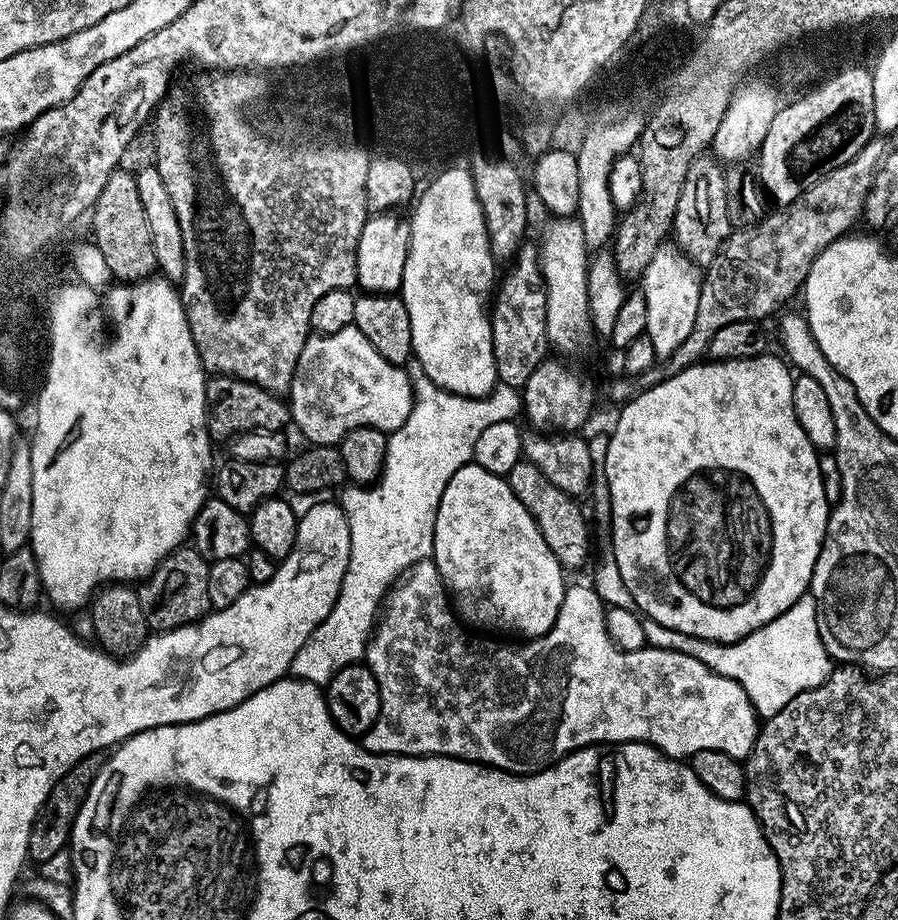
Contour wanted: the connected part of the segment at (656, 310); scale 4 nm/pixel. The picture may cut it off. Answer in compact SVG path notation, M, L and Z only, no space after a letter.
M679 250L668 251L654 254L642 277L642 291L646 298L646 334L650 342L654 342L654 350L660 358L672 356L674 350L686 342L690 330L694 330L702 283L702 272L697 265L689 262Z

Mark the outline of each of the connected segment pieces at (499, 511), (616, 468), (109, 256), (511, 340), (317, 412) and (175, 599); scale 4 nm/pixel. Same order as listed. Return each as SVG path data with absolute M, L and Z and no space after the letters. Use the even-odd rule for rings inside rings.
M475 462L466 463L456 471L454 478L450 478L438 506L431 559L435 560L440 577L444 579L444 587L450 597L451 607L465 625L473 629L489 628L492 632L513 632L516 636L524 636L516 638L539 638L546 635L554 626L554 618L558 614L564 597L565 573L561 569L558 558L554 558L554 554L546 546L546 538L542 538L542 534L536 529L536 523L532 521L532 516L526 510L526 506L522 506L522 502L518 502L518 498L510 490L505 477L490 474L490 470L486 470L481 464Z
M768 355L701 362L691 364L686 370L673 376L665 375L661 384L636 393L619 409L620 417L612 428L608 449L604 452L602 470L610 482L612 499L610 551L616 555L622 582L626 590L630 590L633 605L649 620L670 630L697 636L699 640L710 640L714 644L732 644L743 636L749 636L754 630L766 626L766 622L790 610L790 606L794 606L798 598L805 596L812 582L814 562L818 562L828 525L830 505L822 490L818 449L812 445L810 438L806 438L806 430L798 426L798 418L794 414L793 373L779 355Z
M117 170L110 174L102 194L98 194L90 209L92 216L91 239L98 246L105 269L116 275L120 282L139 282L149 279L157 271L154 258L154 242L150 226L146 222L146 210L142 210L142 198L138 198L136 177L130 171Z
M521 247L519 256L505 271L509 272L505 276L503 273L490 312L497 381L517 390L523 389L526 378L538 370L550 352L546 326L546 286L540 273L537 249L528 247Z
M354 326L325 336L309 335L292 375L292 389L286 397L290 405L291 423L300 427L301 434L312 446L339 445L341 438L355 428L377 428L389 434L397 432L406 422L414 399L413 377L407 376L404 371L401 365L386 362L386 358L382 358L382 354L378 354L378 350L374 350L374 346L366 342L366 334L362 334L362 330Z
M181 546L175 548L150 575L144 577L137 596L148 627L153 633L169 632L187 624L195 624L208 615L212 608L209 563L195 548Z

